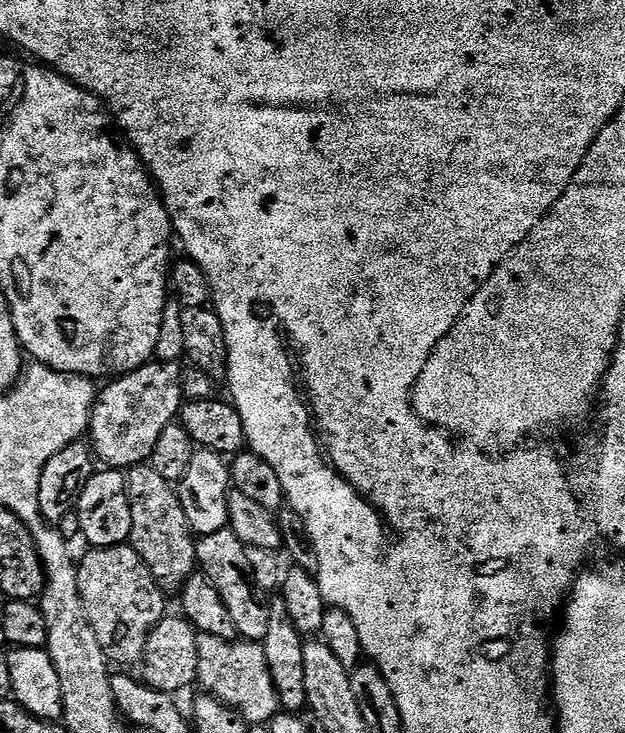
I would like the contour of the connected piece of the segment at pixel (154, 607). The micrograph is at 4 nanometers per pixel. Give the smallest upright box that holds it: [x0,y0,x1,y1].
[78,544,166,665]

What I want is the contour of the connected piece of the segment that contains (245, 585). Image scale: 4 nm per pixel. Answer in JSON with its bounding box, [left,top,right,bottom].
[196,528,270,642]

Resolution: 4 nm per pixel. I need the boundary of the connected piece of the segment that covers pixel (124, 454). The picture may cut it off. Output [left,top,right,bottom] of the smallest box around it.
[87,362,184,470]

